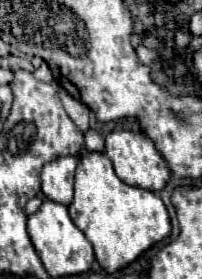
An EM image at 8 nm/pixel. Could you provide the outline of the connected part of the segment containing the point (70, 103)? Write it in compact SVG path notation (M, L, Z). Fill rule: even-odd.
M64 89L60 91L60 101L62 101L66 113L70 115L70 119L76 123L76 127L78 127L82 133L86 133L86 131L88 131L88 113L90 113L88 107L86 107L84 103L76 101L72 95L68 95Z

